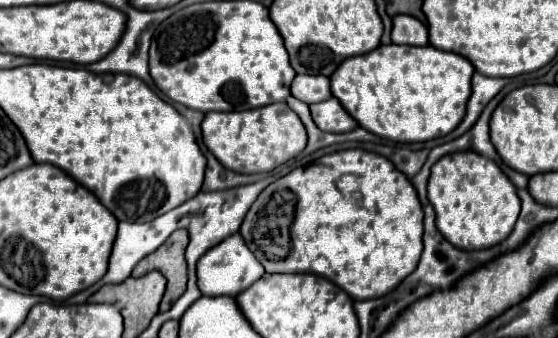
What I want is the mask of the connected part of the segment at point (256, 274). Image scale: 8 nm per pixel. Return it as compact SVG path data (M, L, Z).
M234 233L234 237L228 237L226 241L222 241L222 245L216 245L214 249L210 249L210 253L206 253L206 257L200 257L198 261L198 287L202 295L210 295L210 297L216 297L216 295L236 297L262 275L264 275L262 265L256 261L250 249L246 249L246 243L242 241L240 233Z

